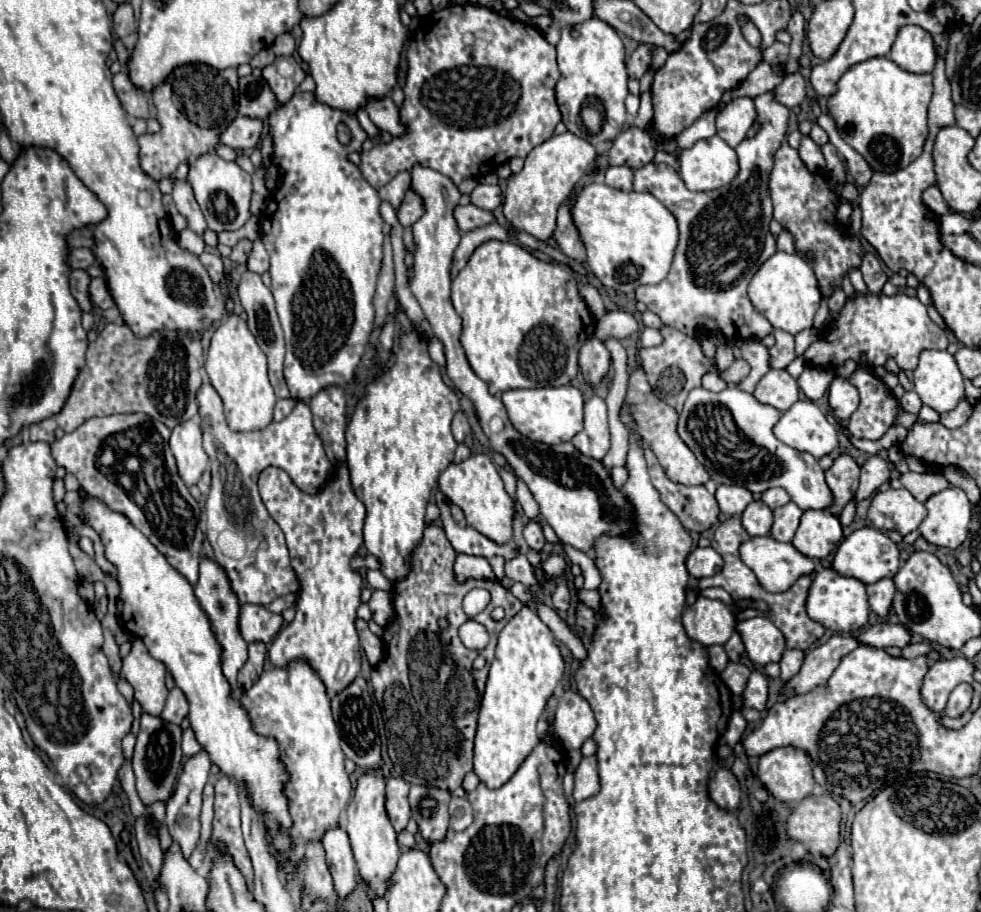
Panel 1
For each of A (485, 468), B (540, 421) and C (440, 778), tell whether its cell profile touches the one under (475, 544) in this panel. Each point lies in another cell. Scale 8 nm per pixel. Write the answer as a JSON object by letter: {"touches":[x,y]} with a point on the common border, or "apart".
{"A":{"touches":[487,536]},"B":"apart","C":{"touches":[449,540]}}

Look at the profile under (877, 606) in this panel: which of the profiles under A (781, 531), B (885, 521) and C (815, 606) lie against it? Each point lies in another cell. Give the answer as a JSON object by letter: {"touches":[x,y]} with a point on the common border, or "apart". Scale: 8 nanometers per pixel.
{"A":"apart","B":"apart","C":{"touches":[868,600]}}

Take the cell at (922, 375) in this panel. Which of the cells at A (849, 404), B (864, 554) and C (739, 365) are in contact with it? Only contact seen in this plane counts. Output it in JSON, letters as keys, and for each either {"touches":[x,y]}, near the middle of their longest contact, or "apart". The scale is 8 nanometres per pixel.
{"A":"apart","B":"apart","C":"apart"}

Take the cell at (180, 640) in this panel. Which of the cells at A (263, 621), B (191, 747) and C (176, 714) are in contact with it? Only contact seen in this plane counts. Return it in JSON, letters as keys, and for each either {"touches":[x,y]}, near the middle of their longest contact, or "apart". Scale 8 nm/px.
{"A":"apart","B":{"touches":[195,736]},"C":{"touches":[185,696]}}

